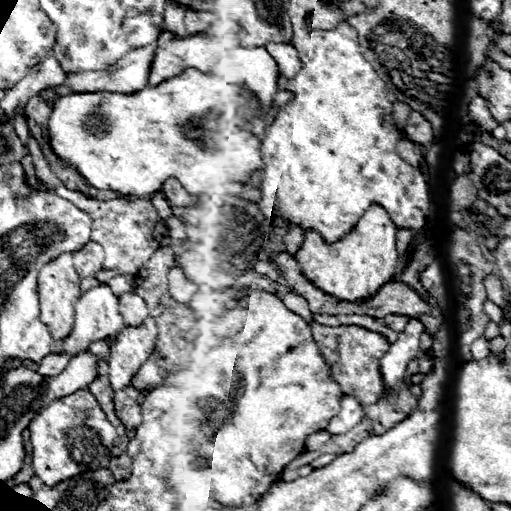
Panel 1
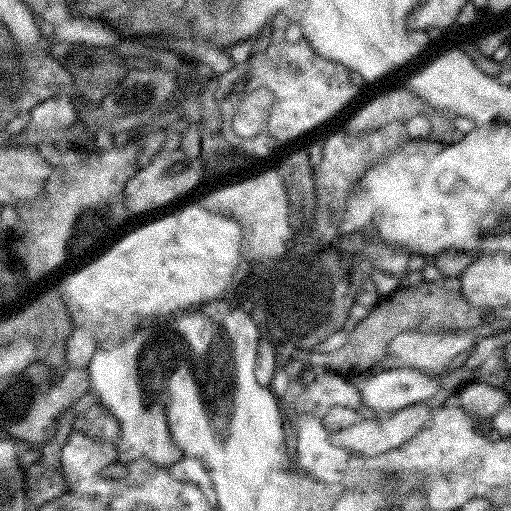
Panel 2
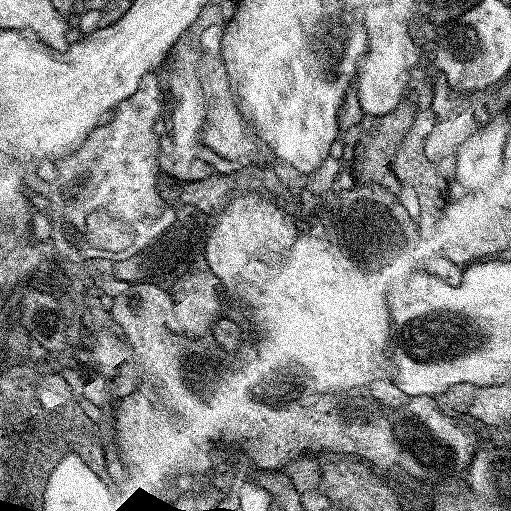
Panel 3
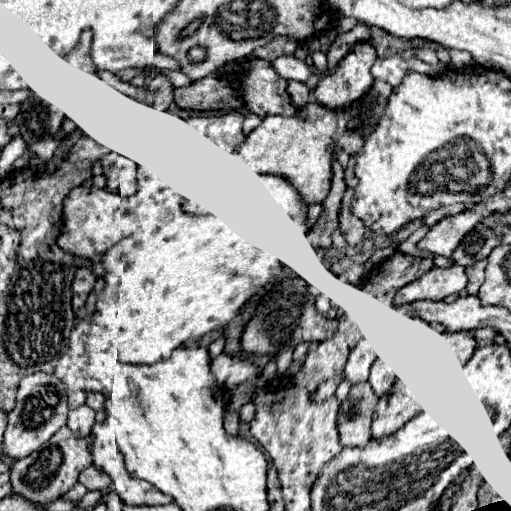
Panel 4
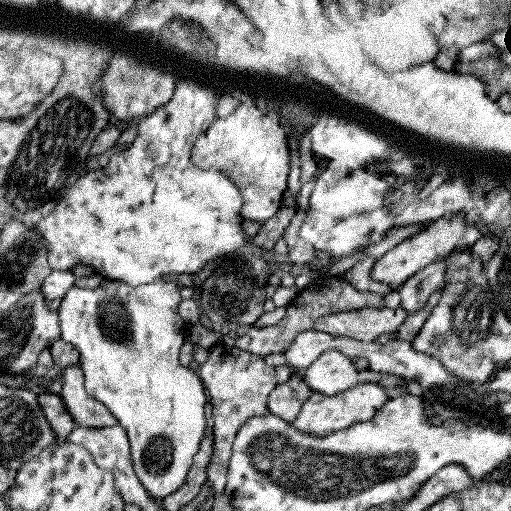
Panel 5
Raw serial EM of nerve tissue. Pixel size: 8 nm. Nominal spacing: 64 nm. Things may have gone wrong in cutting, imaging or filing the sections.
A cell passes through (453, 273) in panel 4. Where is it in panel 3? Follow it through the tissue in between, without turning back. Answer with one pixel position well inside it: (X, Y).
(454, 127)

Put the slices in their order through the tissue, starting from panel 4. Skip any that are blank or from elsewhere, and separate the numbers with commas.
4, 5, 1, 3, 2

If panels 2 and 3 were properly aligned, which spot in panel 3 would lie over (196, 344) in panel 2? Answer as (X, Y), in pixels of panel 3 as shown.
(414, 311)

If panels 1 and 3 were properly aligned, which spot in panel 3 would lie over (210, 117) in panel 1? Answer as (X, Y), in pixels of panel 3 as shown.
(450, 347)

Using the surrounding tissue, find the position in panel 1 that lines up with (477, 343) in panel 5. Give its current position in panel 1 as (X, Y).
(63, 439)

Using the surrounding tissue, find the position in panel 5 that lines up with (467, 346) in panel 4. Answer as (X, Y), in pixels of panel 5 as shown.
(388, 391)

